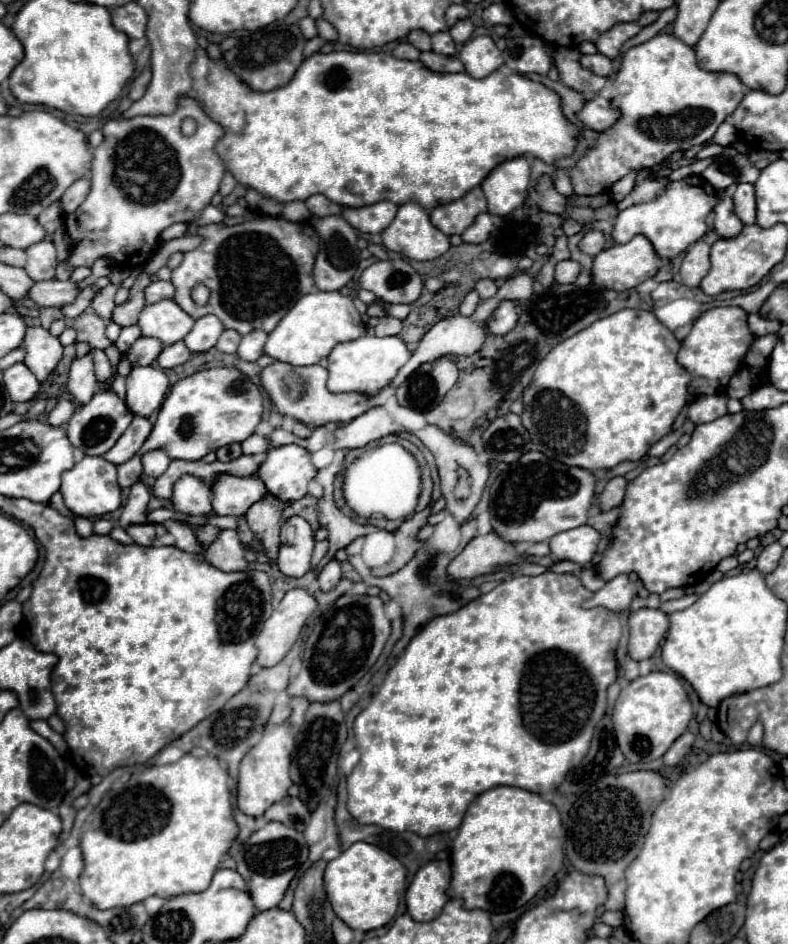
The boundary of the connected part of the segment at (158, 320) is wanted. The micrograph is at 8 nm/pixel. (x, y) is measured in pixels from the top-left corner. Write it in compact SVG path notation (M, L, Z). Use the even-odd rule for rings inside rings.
M159 301L153 305L145 305L139 327L145 337L153 337L163 341L163 345L173 345L183 341L183 337L193 329L195 321L175 303L175 301Z

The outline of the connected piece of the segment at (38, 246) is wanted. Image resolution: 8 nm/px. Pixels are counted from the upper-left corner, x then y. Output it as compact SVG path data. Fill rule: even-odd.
M49 239L35 243L27 249L27 265L25 271L33 281L45 281L55 277L55 267L57 267L57 257L55 257L55 247Z

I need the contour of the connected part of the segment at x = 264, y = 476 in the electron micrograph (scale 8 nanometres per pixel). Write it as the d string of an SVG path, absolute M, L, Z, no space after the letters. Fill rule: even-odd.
M283 445L267 451L257 477L269 493L281 501L299 501L307 495L309 481L317 475L309 453L299 445Z

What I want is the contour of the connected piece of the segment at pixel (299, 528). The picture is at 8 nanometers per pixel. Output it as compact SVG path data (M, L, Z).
M291 517L281 525L281 549L277 557L279 571L287 577L303 577L311 565L313 529L303 517Z

